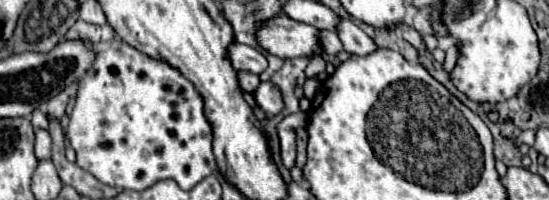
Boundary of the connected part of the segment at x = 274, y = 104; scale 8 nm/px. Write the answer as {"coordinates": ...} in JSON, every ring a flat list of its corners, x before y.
{"coordinates":[[271,81,267,83,261,83,259,89,255,91,255,101,257,105,267,113,267,115,277,115,285,109,285,103,283,103,283,95,279,91,279,87]]}

